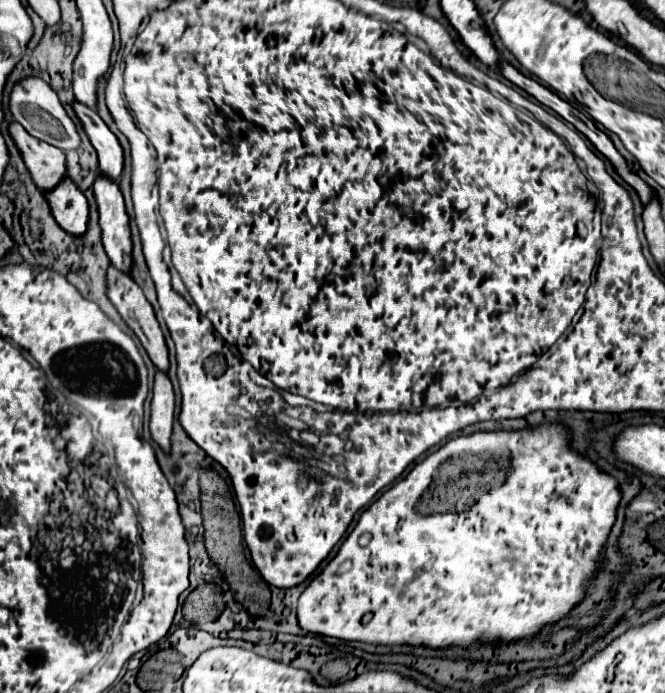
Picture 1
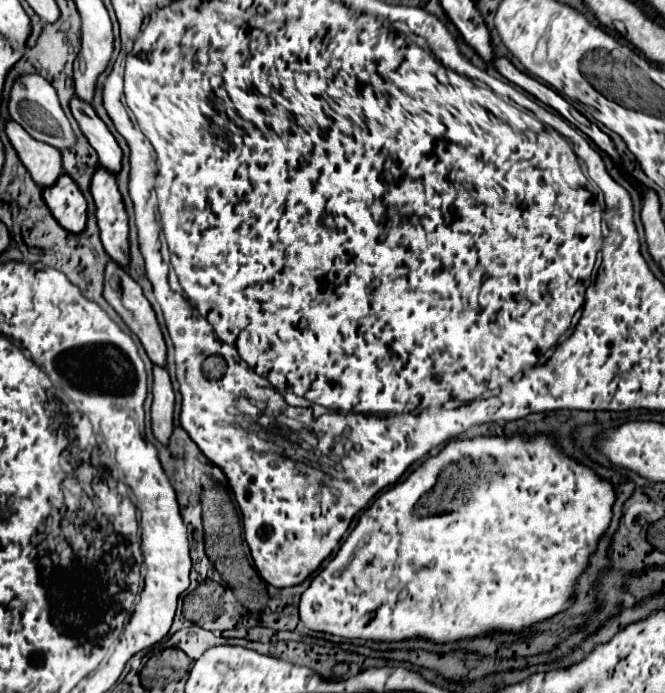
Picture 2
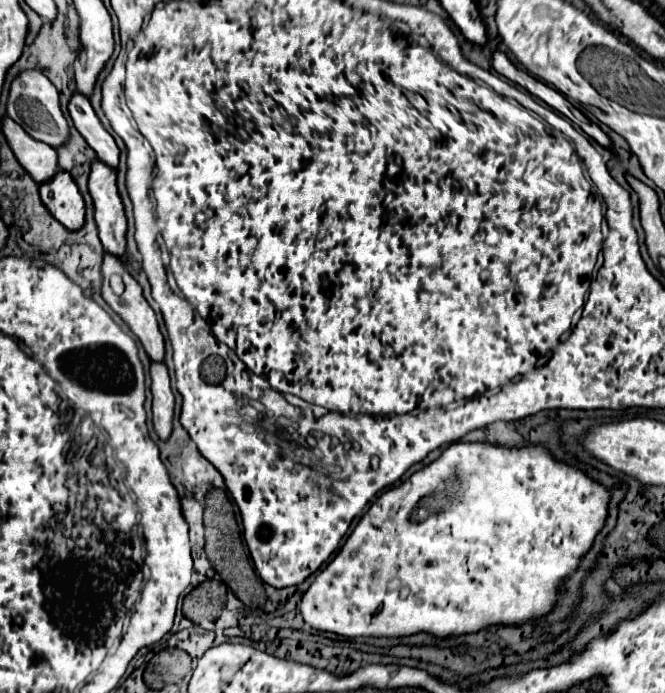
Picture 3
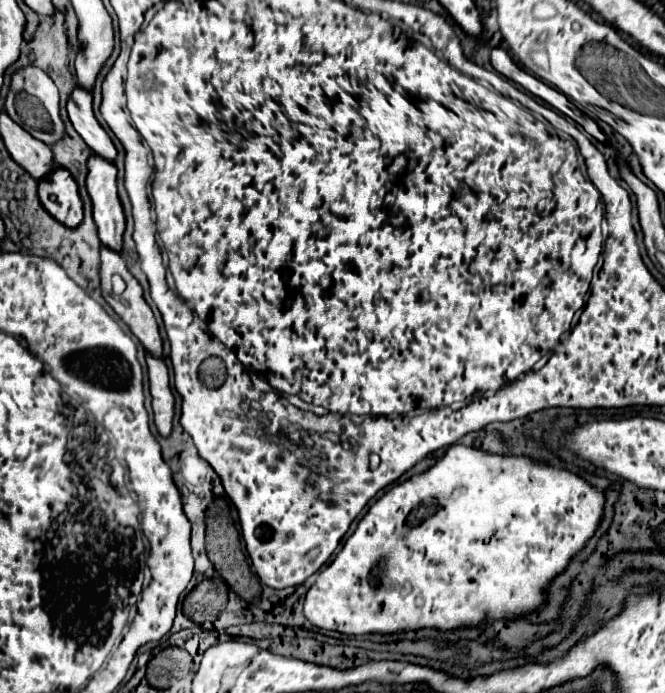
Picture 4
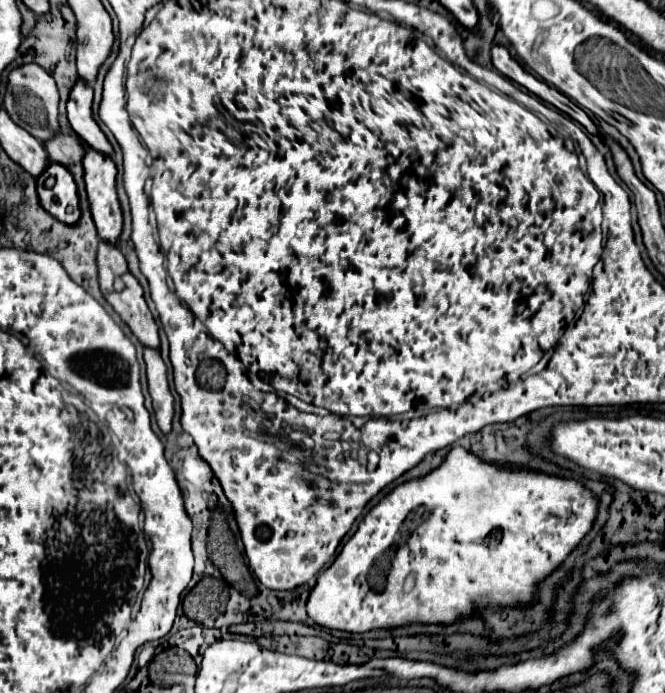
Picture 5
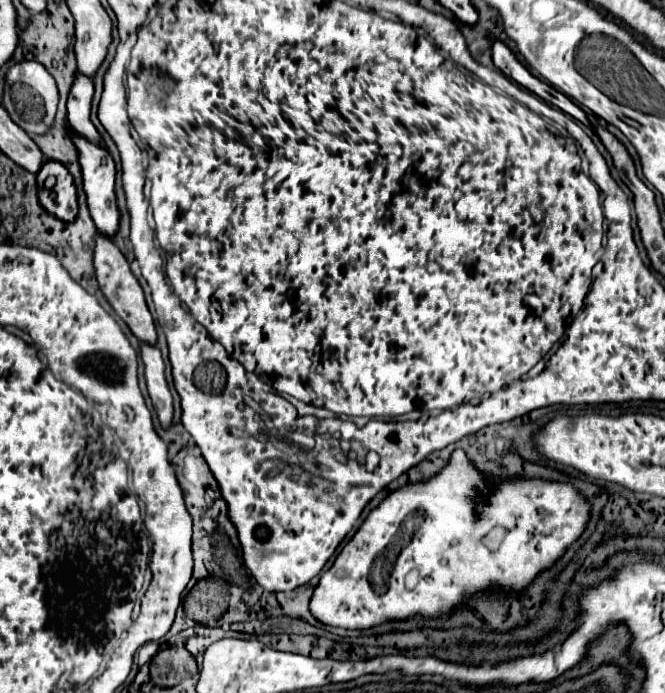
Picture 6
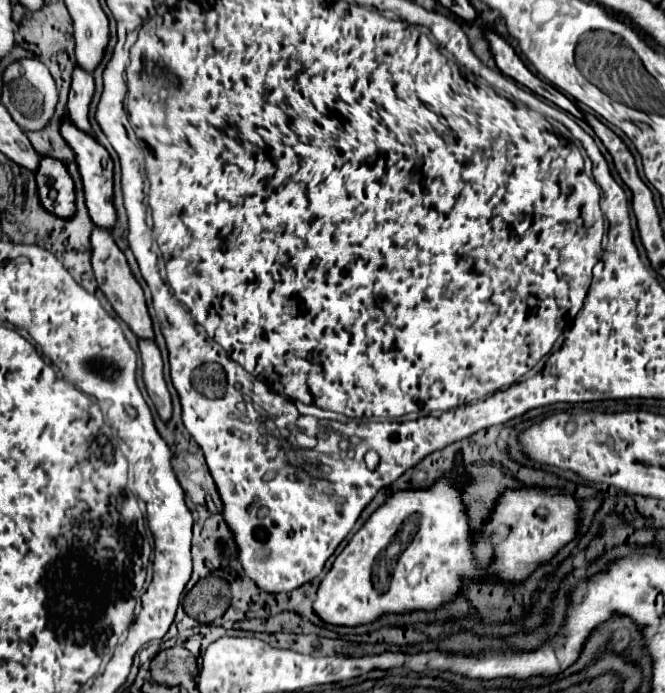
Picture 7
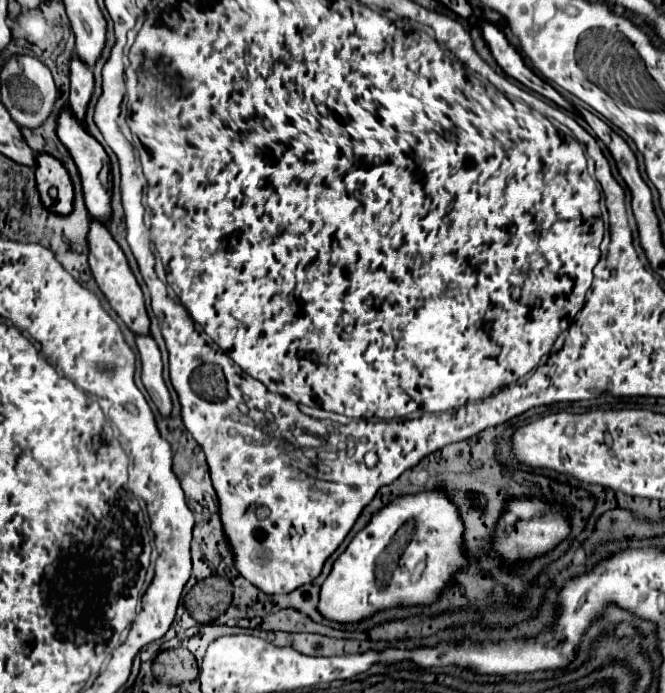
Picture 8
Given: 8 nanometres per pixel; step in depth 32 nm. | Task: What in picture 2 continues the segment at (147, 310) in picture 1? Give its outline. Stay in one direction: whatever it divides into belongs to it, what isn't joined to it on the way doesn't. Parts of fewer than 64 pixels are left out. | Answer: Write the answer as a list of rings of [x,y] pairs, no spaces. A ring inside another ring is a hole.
[[[108,258],[108,262],[106,262],[104,276],[106,276],[106,280],[104,280],[104,298],[108,300],[108,304],[120,314],[120,318],[126,322],[126,326],[140,338],[140,342],[142,342],[146,354],[150,356],[150,360],[152,360],[154,364],[164,366],[164,364],[166,364],[166,344],[164,344],[164,336],[162,336],[162,332],[160,332],[160,326],[158,326],[158,322],[156,322],[156,314],[154,314],[150,302],[148,302],[148,300],[144,298],[144,294],[142,294],[142,288],[138,286],[138,282],[136,282],[122,266],[116,266],[112,258]],[[114,274],[120,276],[120,280],[122,280],[122,292],[120,292],[120,294],[116,294],[116,292],[110,288],[110,284],[108,284],[110,276],[114,276]]]

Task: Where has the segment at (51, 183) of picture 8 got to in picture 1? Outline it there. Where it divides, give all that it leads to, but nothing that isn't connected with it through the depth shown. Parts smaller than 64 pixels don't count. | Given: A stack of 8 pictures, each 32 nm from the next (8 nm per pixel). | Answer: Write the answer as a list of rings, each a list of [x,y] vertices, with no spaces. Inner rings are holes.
[[[62,178],[62,182],[44,196],[52,208],[52,216],[66,232],[74,236],[82,236],[86,232],[88,202],[70,178]]]

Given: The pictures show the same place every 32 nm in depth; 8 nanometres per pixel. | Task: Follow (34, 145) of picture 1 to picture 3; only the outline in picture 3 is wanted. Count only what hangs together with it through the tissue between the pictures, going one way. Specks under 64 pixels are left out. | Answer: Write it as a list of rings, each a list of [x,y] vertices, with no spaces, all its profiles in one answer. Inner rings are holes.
[[[8,116],[2,118],[2,134],[20,166],[24,166],[24,170],[38,184],[48,182],[58,172],[56,150],[44,142],[34,140],[22,126],[18,126]]]

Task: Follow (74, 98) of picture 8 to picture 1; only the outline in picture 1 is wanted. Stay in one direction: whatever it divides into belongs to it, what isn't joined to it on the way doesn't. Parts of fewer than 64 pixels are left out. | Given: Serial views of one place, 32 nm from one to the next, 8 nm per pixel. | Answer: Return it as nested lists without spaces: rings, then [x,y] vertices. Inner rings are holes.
[[[74,102],[72,104],[78,120],[82,122],[84,132],[88,134],[92,146],[98,152],[98,160],[100,160],[100,172],[108,174],[108,178],[118,180],[120,172],[122,172],[122,148],[118,144],[118,138],[110,132],[110,128],[102,122],[102,118],[88,106]]]

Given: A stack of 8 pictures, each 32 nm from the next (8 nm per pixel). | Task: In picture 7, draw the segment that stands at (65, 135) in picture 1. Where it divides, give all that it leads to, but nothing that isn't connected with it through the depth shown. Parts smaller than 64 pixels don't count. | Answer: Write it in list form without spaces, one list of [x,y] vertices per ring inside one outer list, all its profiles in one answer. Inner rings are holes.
[[[20,58],[14,60],[2,74],[4,86],[2,86],[2,104],[6,106],[6,110],[10,112],[10,116],[14,118],[14,122],[22,128],[22,130],[40,130],[48,124],[48,120],[54,114],[54,106],[58,102],[58,90],[54,84],[54,78],[50,74],[50,70],[40,64],[40,60],[36,58]]]

